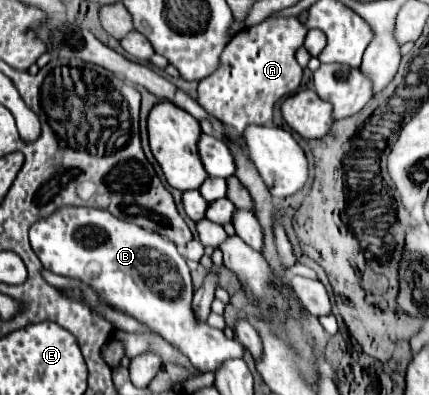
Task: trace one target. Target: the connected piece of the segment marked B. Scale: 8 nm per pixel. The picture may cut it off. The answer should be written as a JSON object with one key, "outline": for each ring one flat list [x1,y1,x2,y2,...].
{"outline":[[62,207,54,215,38,221,30,229,30,243,38,259,42,261,44,269,86,281,88,287,98,291,106,303,120,309,122,313,136,317,150,329,154,329,162,339,166,339,170,345,174,345,178,351,182,351,190,363,198,371,216,371,224,361,228,359,242,359,244,347,236,339,228,339,224,331,206,327,206,323,198,323,194,319,194,313,190,311,190,299,192,299,192,281,190,281,190,269,186,261,176,251,176,245,168,241,166,237,158,233,148,233,146,229,116,219,110,211,104,209,88,209,88,207]]}

